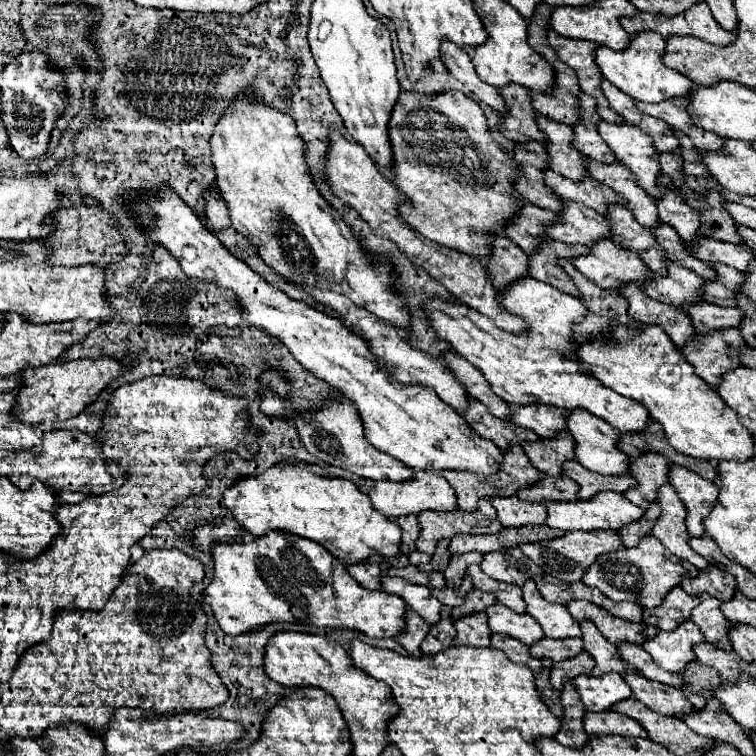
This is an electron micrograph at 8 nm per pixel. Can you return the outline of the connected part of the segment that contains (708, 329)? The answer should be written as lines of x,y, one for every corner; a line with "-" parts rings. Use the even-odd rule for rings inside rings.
695,303
683,307
687,315
691,315
693,325
697,333
713,333
721,329
731,329
739,327
741,321
745,319
745,313
741,309
729,309
729,307
719,307
711,303

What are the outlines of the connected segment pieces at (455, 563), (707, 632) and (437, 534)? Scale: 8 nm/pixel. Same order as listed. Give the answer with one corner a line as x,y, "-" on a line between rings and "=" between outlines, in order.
471,551
471,553
463,553
463,555
453,555
451,557
451,561
449,561
449,565
447,565
447,569
443,571
443,575
447,577
447,581
451,583
451,587
453,589
457,589
459,585
461,585
461,581
463,581
463,577
465,577
465,571
467,571
467,567
469,565
473,565
473,563
481,563
483,561
483,555
481,553
477,553
477,551
=
701,595
701,603
691,613
691,621
699,625
707,643
713,643
715,647
731,653
733,645
729,641
729,629
733,627
733,623
725,619
719,607
721,601
717,601
711,595
=
479,501
479,511
425,511
419,513
421,535
417,539
417,549
421,553
433,555
435,547
441,539
453,539
455,535
493,535
501,531
501,523
497,521
495,507
487,501

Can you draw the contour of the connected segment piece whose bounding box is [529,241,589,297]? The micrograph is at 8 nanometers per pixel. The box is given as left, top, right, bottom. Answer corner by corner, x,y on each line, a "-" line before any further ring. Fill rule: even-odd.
549,241
545,243
535,255
531,255
529,261
529,275
535,277
537,281
543,281
563,293
569,293
573,297
579,297
579,291
573,283
573,279
557,265
559,259
571,259
577,255
585,255
589,249
583,245
569,245
569,243
559,243
559,241

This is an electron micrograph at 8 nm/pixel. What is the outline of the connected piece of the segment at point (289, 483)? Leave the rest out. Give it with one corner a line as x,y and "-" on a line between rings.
301,461
273,465
263,475
245,477
229,487
223,503
251,535
265,537
269,531
283,531
305,537
323,545
345,565
365,563
373,553
393,557
401,547
401,527
381,515
353,481
325,477
319,465

